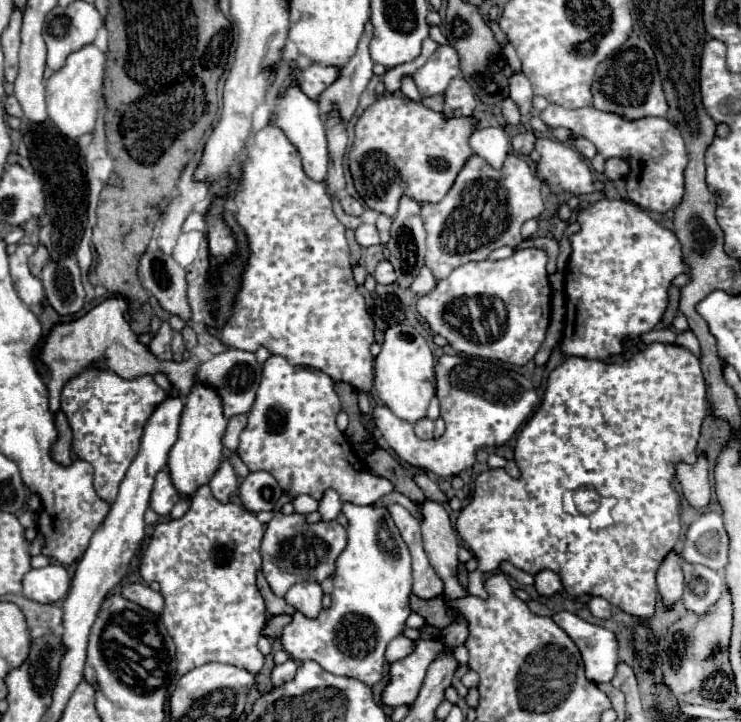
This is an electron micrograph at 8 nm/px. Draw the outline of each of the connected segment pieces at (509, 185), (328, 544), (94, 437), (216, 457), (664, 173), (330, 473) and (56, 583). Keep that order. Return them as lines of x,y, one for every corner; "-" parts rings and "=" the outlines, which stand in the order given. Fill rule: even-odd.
471,155
467,163
463,165
463,171
459,171
451,191
439,201
439,203
427,203
421,207
421,219
425,223
427,231
427,255
425,263
435,273
437,279
445,279
455,267
465,265
469,261
483,261
493,249
499,247
515,247
523,241
519,229
527,219
535,219
543,211
541,201
541,181
529,167
529,163
519,155
507,155
507,163
499,171
491,167
489,163
483,163
479,155
=
277,511
273,519
267,523
265,535
261,539
261,557
263,557
263,573
271,587
271,591
283,597
295,583
315,581
321,583
335,573
335,561
347,547
347,531
341,523
333,521
317,521
307,523
305,515
291,513
283,515
=
85,369
81,375
95,375
85,389
77,387
77,377
71,379
61,391
61,409
65,411
69,425
73,429
73,451
79,459
89,461
95,469
95,491
97,495
113,503
129,465
133,463
139,441
143,435
143,425
149,415
165,399
165,391
155,385
151,375
135,377
125,381
113,371
=
195,381
179,423
179,437
169,451
167,469
171,473
171,481
181,495
193,495
201,485
209,483
213,473
217,471
223,457
223,433
227,429
227,417
223,415
223,401
213,387
=
549,105
539,117
549,125
549,129
565,127
573,133
573,137
585,137
597,147
597,155
592,159
592,168
603,173
605,159
619,157
627,161
627,197
641,209
667,213
673,211
683,197
683,169
687,165
687,151
681,137
681,131
667,121
665,117
647,117
627,121
615,113
599,111
595,107
583,109
565,109
559,105
=
271,355
263,365
263,379
257,399
249,411
237,455
251,471
271,473
291,497
307,493
321,499
325,489
335,489
341,501
369,505
395,489
387,479
379,479
365,469
365,463
351,449
345,435
337,429
335,417
341,411
335,381
311,367
295,367
281,355
-
345,463
349,467
345,467
-
275,471
275,473
273,473
=
59,563
41,569
31,569
23,577
23,595
39,603
57,603
67,597
71,577

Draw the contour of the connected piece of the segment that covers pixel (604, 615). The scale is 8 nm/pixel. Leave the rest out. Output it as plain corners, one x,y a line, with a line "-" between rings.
591,597
587,603
589,611
597,619
609,619
611,617
611,605
603,597

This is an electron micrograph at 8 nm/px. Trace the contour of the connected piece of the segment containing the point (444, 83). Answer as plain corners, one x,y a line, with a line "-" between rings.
451,45
437,47
437,51
431,55
431,59
415,71
413,81
417,83
417,89
421,97
435,97
443,95
451,83
453,77
457,77
459,71
459,55

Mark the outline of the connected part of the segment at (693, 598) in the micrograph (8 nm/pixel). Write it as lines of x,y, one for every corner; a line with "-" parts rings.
683,563
683,573
685,573
683,593
685,609
703,615
703,611
709,611
719,601
719,595
724,592
723,577
705,565
693,563

